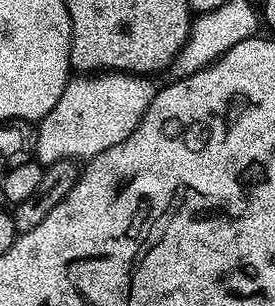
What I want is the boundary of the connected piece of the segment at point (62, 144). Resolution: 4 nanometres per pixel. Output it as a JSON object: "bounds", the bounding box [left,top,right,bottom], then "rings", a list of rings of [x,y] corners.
{"bounds":[35,71,155,165],"rings":[[[98,71],[92,75],[77,75],[69,80],[59,103],[41,118],[35,129],[35,157],[42,165],[56,161],[84,163],[90,157],[123,143],[143,119],[155,92],[150,78],[135,73]]]}

